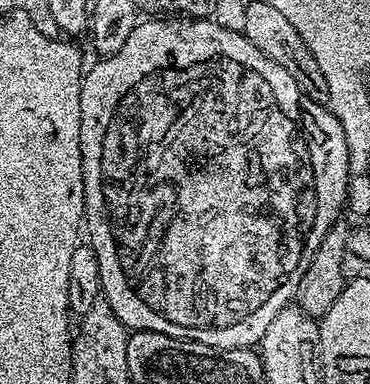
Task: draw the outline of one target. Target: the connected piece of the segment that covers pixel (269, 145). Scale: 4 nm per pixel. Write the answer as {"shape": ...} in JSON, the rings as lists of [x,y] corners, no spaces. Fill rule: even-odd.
{"shape":[[[150,17],[150,18],[147,18],[147,19],[150,19],[150,20],[148,20],[148,21],[147,21],[147,23],[146,23],[146,20],[145,20],[145,21],[142,21],[142,22],[139,22],[139,24],[138,24],[138,26],[137,26],[137,27],[134,27],[134,28],[133,28],[133,29],[132,29],[132,33],[131,33],[131,34],[130,34],[130,36],[129,36],[129,37],[128,37],[128,41],[124,41],[124,45],[123,45],[123,46],[122,46],[122,47],[121,47],[121,49],[119,49],[119,50],[118,50],[118,51],[117,51],[117,52],[116,52],[116,54],[114,54],[114,55],[107,55],[107,56],[105,56],[105,57],[102,57],[102,58],[99,58],[99,59],[98,59],[98,60],[97,60],[97,61],[98,61],[98,62],[99,62],[99,63],[98,63],[98,64],[96,64],[96,65],[95,65],[95,67],[94,67],[94,68],[92,68],[92,69],[91,69],[91,71],[90,71],[90,72],[88,72],[88,73],[87,73],[87,75],[86,75],[86,72],[85,72],[85,75],[84,75],[84,84],[83,84],[83,92],[84,92],[84,119],[85,119],[85,122],[86,122],[86,124],[85,124],[85,127],[84,127],[84,128],[83,128],[83,131],[82,131],[82,139],[83,139],[83,142],[86,142],[86,143],[90,143],[90,141],[94,141],[94,143],[95,143],[95,145],[96,145],[96,146],[98,146],[98,155],[99,155],[99,157],[100,157],[100,158],[102,158],[102,163],[103,163],[103,167],[102,167],[102,175],[97,175],[97,173],[96,173],[96,172],[94,172],[94,169],[93,169],[93,165],[94,165],[94,163],[93,163],[93,161],[94,161],[94,159],[93,159],[93,157],[92,157],[92,156],[90,156],[90,153],[86,153],[86,154],[83,154],[83,156],[82,156],[82,180],[83,180],[83,181],[84,181],[84,193],[85,193],[85,194],[86,194],[86,214],[85,214],[85,218],[86,218],[86,219],[87,219],[87,220],[88,220],[88,235],[89,235],[89,231],[90,231],[90,235],[91,235],[91,237],[92,237],[92,238],[94,238],[94,239],[95,239],[95,240],[94,240],[94,239],[92,239],[92,238],[90,238],[90,239],[91,239],[91,240],[93,240],[93,242],[94,242],[94,243],[95,243],[95,244],[98,244],[98,246],[95,246],[95,253],[96,253],[96,257],[97,257],[97,258],[98,258],[98,259],[99,259],[99,281],[100,281],[100,283],[101,283],[101,294],[102,294],[102,295],[103,295],[103,296],[105,296],[105,297],[106,297],[106,299],[107,299],[107,301],[108,301],[108,302],[110,302],[110,303],[111,303],[111,307],[112,307],[112,311],[114,311],[114,313],[116,313],[116,317],[118,317],[118,318],[119,318],[119,319],[120,319],[120,321],[121,321],[121,322],[122,322],[122,323],[123,323],[123,325],[124,325],[124,326],[125,326],[125,327],[126,327],[126,328],[127,328],[127,329],[133,329],[133,330],[134,330],[134,331],[135,331],[135,332],[138,332],[138,333],[147,333],[147,332],[146,332],[146,331],[154,331],[154,332],[153,332],[153,333],[157,333],[157,334],[158,334],[158,335],[168,335],[168,336],[170,336],[170,338],[171,338],[171,339],[191,339],[191,341],[192,341],[192,342],[194,342],[194,343],[203,343],[203,344],[204,344],[204,345],[208,345],[208,346],[209,346],[209,347],[217,347],[217,348],[219,348],[219,349],[221,349],[221,350],[224,350],[224,351],[231,351],[231,349],[233,349],[233,348],[234,348],[234,347],[249,347],[249,348],[253,348],[253,347],[254,347],[254,346],[255,346],[255,345],[258,345],[258,344],[261,344],[261,341],[262,341],[262,338],[263,338],[263,337],[265,337],[265,335],[266,335],[266,327],[267,327],[267,326],[268,326],[268,324],[270,324],[270,323],[271,323],[271,322],[272,322],[272,321],[273,321],[273,319],[274,319],[274,318],[275,318],[275,317],[276,317],[276,313],[280,313],[280,309],[281,309],[281,308],[282,308],[282,307],[284,307],[284,306],[287,306],[287,304],[289,304],[289,303],[290,303],[290,302],[291,302],[291,300],[293,300],[293,299],[294,299],[294,298],[295,298],[295,296],[297,296],[297,294],[298,294],[298,286],[299,286],[299,285],[300,285],[300,281],[301,281],[301,280],[302,280],[302,278],[303,278],[303,277],[304,277],[304,273],[305,273],[305,272],[306,272],[306,270],[307,270],[307,269],[308,269],[308,265],[309,265],[309,264],[310,264],[310,262],[311,262],[311,261],[312,261],[312,257],[313,257],[313,256],[314,256],[314,254],[315,254],[315,253],[316,253],[316,249],[320,249],[320,243],[321,243],[321,242],[322,242],[322,241],[324,241],[324,237],[325,237],[325,236],[326,236],[326,234],[327,234],[327,233],[328,233],[328,231],[329,231],[329,229],[330,229],[330,226],[332,226],[332,225],[333,225],[333,224],[334,224],[334,223],[337,223],[337,222],[339,222],[339,219],[340,219],[340,216],[341,216],[341,215],[338,215],[338,214],[340,214],[340,213],[341,213],[341,211],[342,211],[342,206],[344,206],[344,205],[345,205],[345,203],[346,203],[346,190],[348,190],[348,189],[349,189],[349,187],[350,187],[350,178],[352,178],[352,172],[351,172],[351,169],[350,169],[350,154],[349,154],[349,153],[348,153],[348,141],[347,141],[347,140],[346,140],[346,138],[345,138],[345,137],[344,137],[344,129],[343,129],[343,128],[342,128],[342,126],[341,126],[341,125],[340,125],[340,121],[336,121],[336,117],[335,117],[335,116],[334,116],[334,114],[333,114],[333,113],[331,113],[331,112],[330,112],[330,111],[329,111],[329,109],[327,109],[327,108],[326,108],[326,107],[325,107],[325,106],[323,106],[323,104],[320,104],[320,103],[316,103],[316,102],[314,102],[314,100],[313,100],[313,99],[308,99],[308,98],[306,98],[306,96],[305,96],[305,95],[303,95],[303,94],[302,94],[302,90],[300,90],[300,89],[299,89],[299,87],[298,87],[298,86],[297,86],[297,85],[296,85],[296,81],[292,81],[292,76],[290,76],[290,75],[289,75],[289,74],[288,74],[288,69],[284,69],[284,68],[283,68],[283,67],[281,67],[281,66],[280,66],[280,65],[276,65],[276,61],[272,61],[272,60],[271,60],[271,59],[269,59],[269,58],[268,58],[268,57],[267,57],[267,56],[266,56],[266,55],[265,55],[265,54],[264,54],[264,53],[260,53],[260,49],[256,49],[256,45],[252,45],[252,44],[251,44],[251,43],[250,43],[250,42],[249,42],[249,41],[248,41],[248,40],[247,40],[247,39],[246,39],[246,37],[245,37],[245,35],[243,35],[243,34],[242,34],[242,32],[241,32],[241,30],[238,30],[238,29],[234,29],[234,31],[229,31],[229,29],[228,29],[228,28],[226,28],[226,27],[221,27],[221,25],[220,25],[220,24],[218,24],[218,23],[213,23],[213,22],[214,22],[214,21],[215,21],[215,20],[214,20],[214,19],[213,19],[213,18],[210,18],[210,17]],[[105,239],[106,239],[106,247],[102,247],[102,245],[101,245],[101,244],[100,244],[100,243],[102,243],[102,242],[104,242],[104,241],[105,241]]]}

